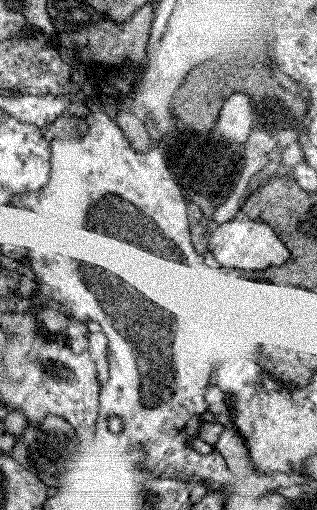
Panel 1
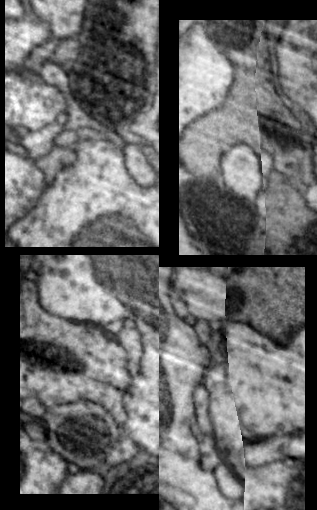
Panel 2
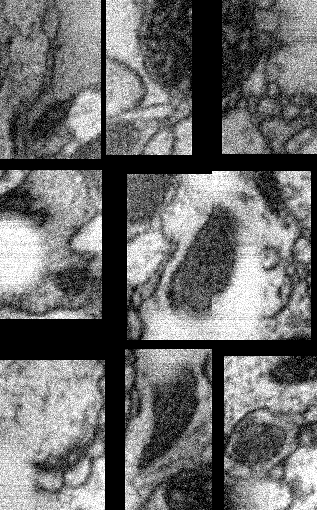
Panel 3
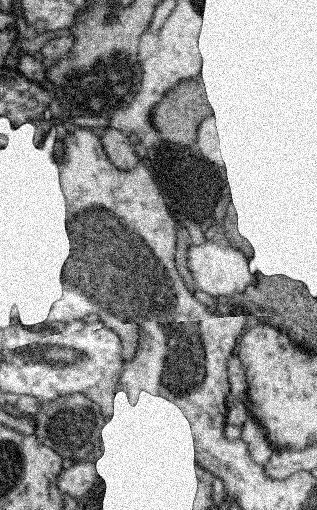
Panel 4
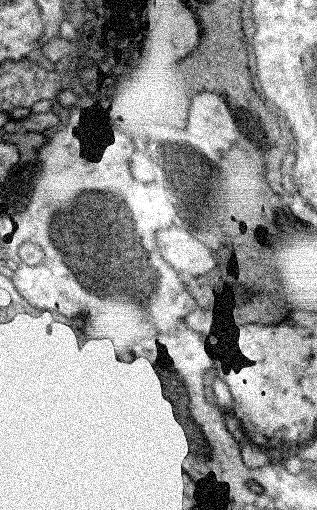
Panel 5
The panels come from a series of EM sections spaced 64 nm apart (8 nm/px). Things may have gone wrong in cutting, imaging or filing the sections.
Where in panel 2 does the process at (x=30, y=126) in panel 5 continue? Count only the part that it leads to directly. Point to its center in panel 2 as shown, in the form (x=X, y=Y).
(x=69, y=138)

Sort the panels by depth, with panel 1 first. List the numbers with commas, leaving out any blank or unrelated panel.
1, 4, 2, 3, 5

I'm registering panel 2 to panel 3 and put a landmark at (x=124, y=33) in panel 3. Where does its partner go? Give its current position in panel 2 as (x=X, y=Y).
(x=185, y=85)

